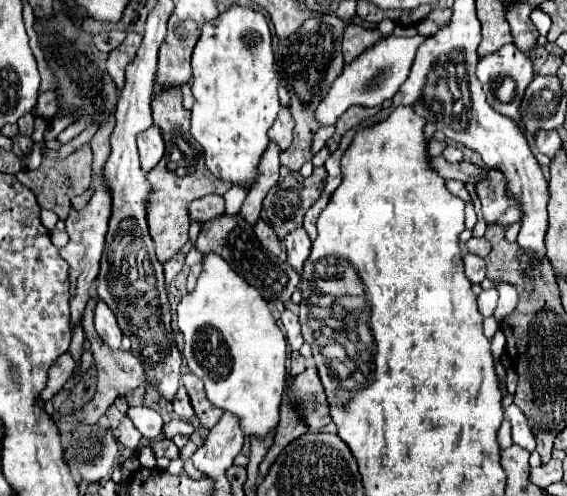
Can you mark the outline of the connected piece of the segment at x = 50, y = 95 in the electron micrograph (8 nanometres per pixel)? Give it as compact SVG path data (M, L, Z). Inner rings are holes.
M52 90L48 92L40 92L38 96L38 102L36 102L36 110L34 110L34 116L36 118L42 118L42 120L52 120L54 114L56 114L56 94Z

